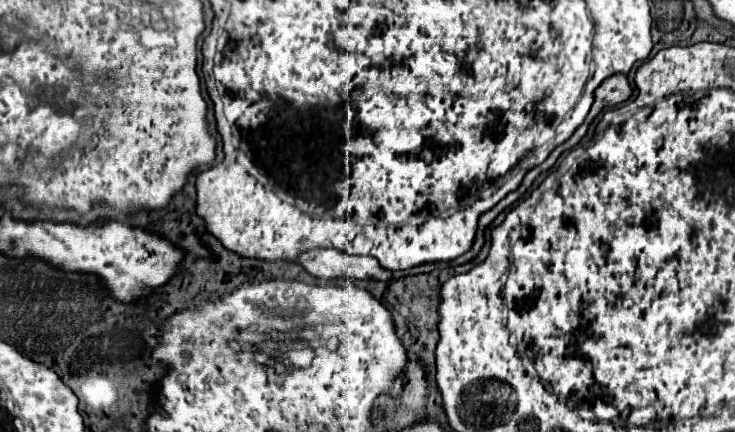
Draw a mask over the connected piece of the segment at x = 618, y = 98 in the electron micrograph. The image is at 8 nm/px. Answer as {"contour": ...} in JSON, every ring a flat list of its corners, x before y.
{"contour":[[612,75,610,79,606,79,594,93,594,107,590,109,590,113,600,113,604,109,610,109,614,105,620,105,624,101,628,101,632,95,632,87,626,79,626,75]]}

